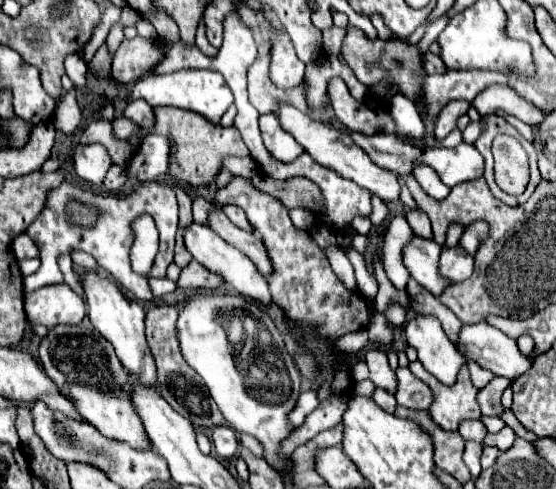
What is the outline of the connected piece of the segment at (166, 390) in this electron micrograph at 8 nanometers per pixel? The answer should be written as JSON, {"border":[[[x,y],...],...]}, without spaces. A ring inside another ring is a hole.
{"border":[[[149,306],[145,308],[145,336],[157,366],[157,388],[161,388],[161,396],[169,402],[173,410],[177,410],[181,416],[189,418],[195,428],[211,428],[225,424],[225,418],[221,416],[217,404],[207,394],[205,382],[195,374],[195,370],[183,360],[179,352],[179,342],[175,336],[175,322],[177,322],[177,310],[173,306]]]}

